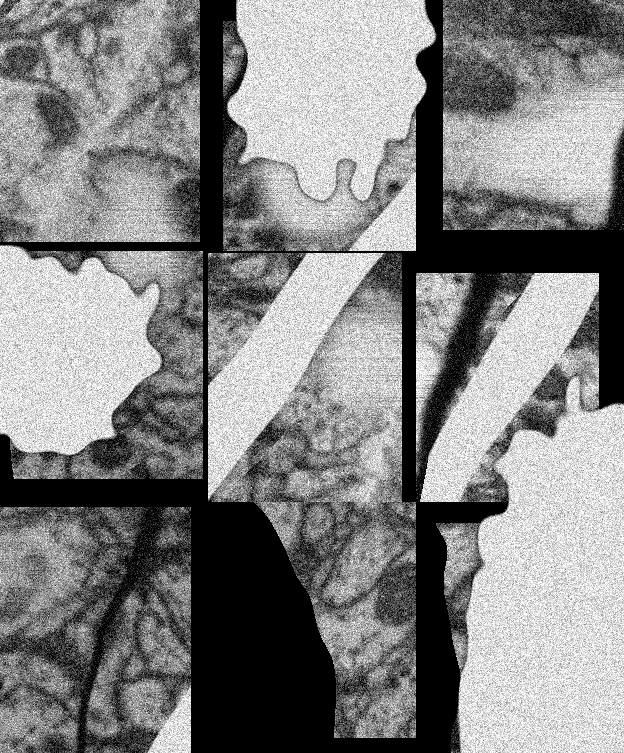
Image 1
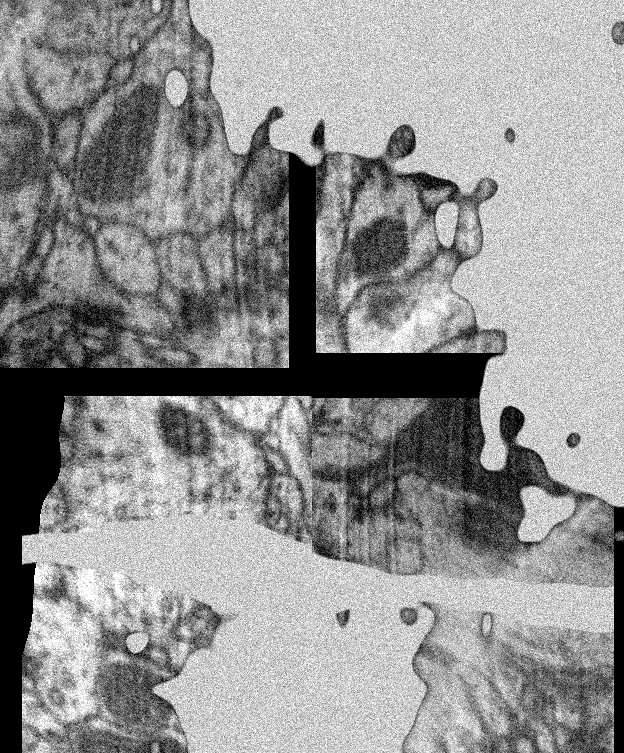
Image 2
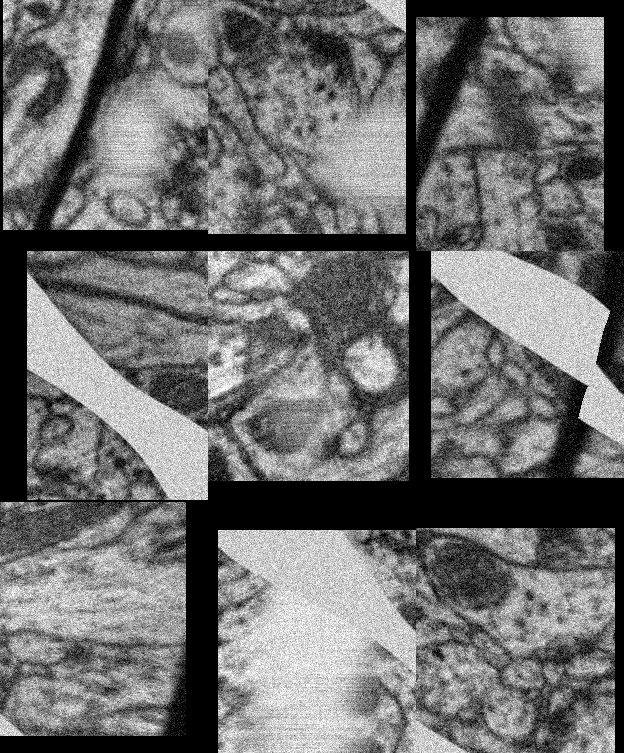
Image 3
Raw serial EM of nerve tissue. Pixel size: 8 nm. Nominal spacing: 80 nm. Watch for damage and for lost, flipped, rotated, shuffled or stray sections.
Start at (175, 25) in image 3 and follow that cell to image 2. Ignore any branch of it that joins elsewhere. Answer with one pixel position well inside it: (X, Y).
(127, 257)

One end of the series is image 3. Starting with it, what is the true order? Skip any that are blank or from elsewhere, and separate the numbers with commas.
3, 1, 2

